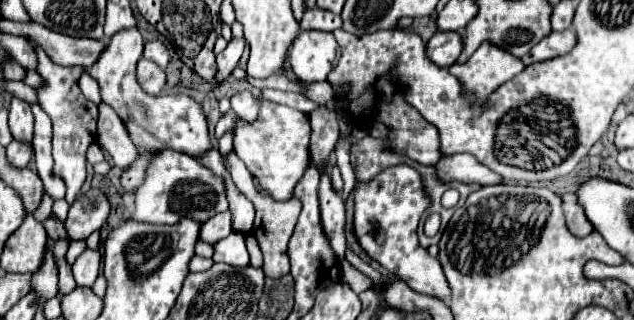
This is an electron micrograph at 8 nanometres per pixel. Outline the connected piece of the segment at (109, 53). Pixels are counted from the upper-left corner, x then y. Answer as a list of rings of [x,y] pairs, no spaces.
[[[137,26],[123,28],[121,32],[115,32],[105,42],[105,48],[99,60],[89,68],[89,74],[95,76],[95,80],[99,82],[103,102],[111,104],[111,108],[115,108],[121,120],[125,120],[127,132],[139,150],[137,162],[131,168],[127,168],[121,176],[123,188],[131,194],[143,182],[143,172],[151,152],[171,148],[189,156],[199,156],[199,152],[207,152],[207,148],[211,148],[209,136],[207,136],[207,120],[201,110],[201,104],[197,104],[185,94],[147,96],[139,88],[135,80],[135,64],[139,62],[141,54],[143,54],[143,36],[139,34]]]

